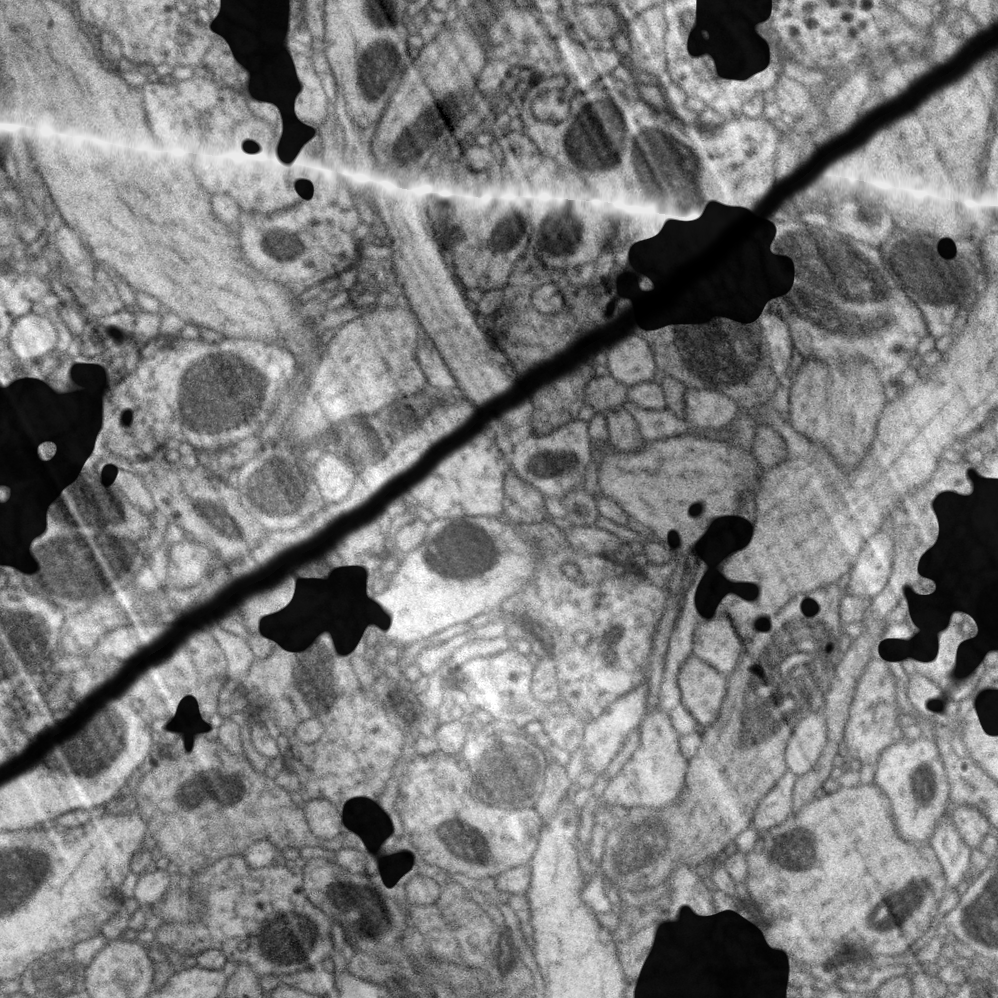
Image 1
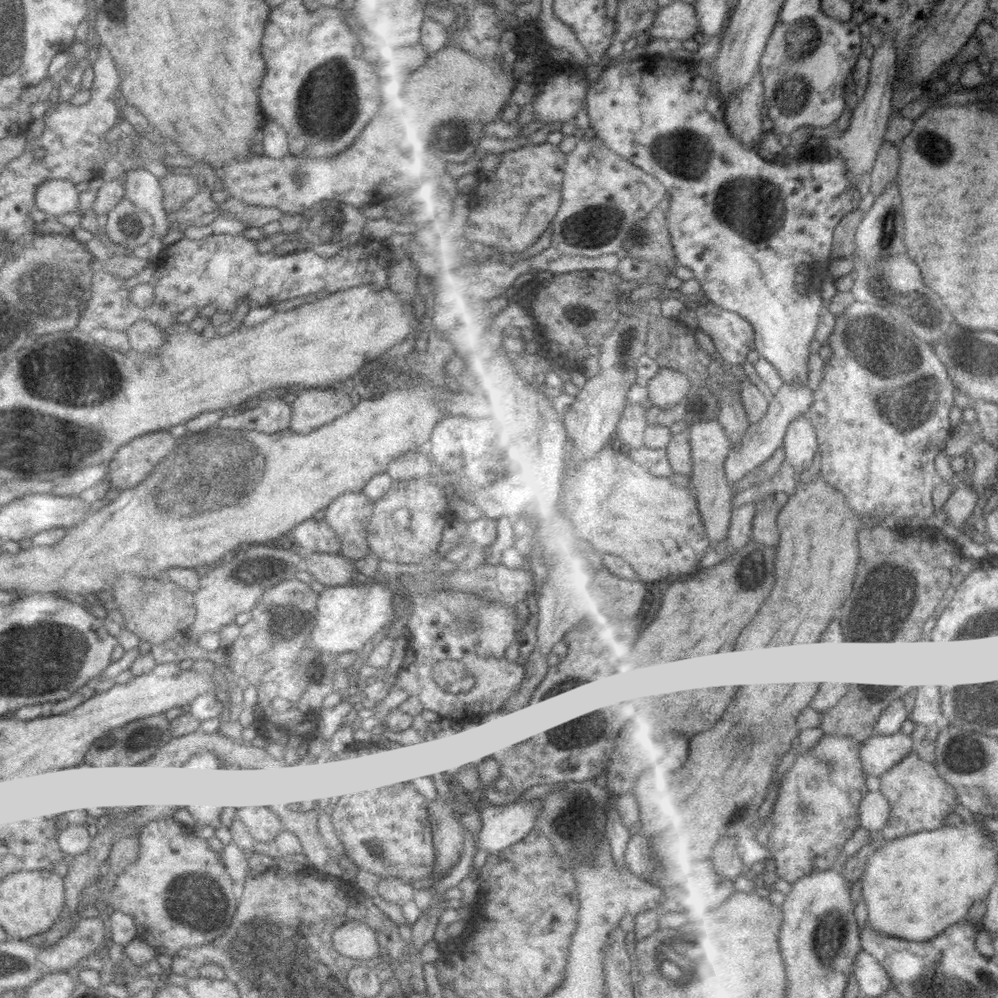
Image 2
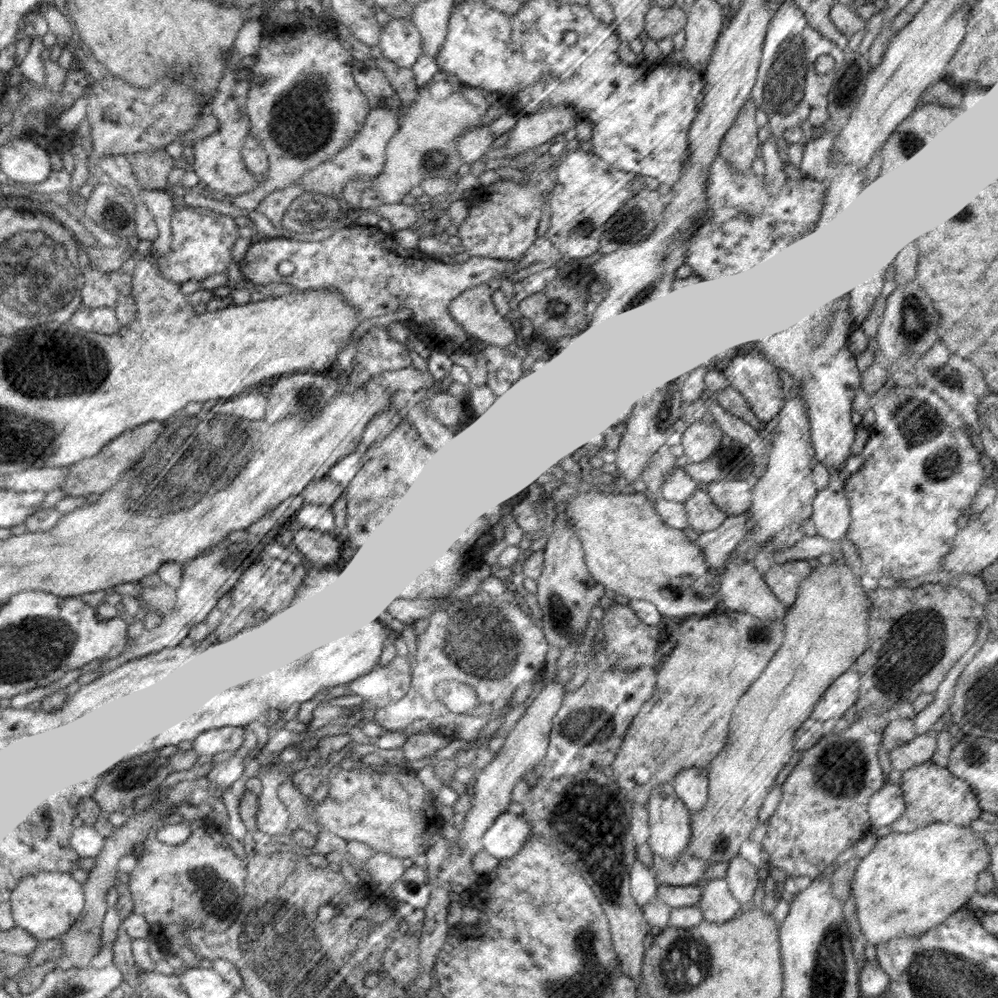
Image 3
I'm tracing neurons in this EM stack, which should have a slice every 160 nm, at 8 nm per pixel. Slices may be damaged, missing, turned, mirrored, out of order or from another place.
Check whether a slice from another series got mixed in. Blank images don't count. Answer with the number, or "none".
none

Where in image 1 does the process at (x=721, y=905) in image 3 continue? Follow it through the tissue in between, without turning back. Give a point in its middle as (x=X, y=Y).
(x=775, y=807)

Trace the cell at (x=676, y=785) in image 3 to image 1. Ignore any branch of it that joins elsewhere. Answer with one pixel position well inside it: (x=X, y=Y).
(x=717, y=642)

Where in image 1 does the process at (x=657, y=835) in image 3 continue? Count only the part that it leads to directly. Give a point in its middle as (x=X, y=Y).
(x=702, y=688)

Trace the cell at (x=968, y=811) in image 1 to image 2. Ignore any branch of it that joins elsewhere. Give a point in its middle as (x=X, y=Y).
(x=871, y=978)

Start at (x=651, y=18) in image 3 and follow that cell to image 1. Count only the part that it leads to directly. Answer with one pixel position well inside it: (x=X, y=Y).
(x=600, y=21)

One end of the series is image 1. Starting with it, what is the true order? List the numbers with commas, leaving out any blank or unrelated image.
1, 2, 3

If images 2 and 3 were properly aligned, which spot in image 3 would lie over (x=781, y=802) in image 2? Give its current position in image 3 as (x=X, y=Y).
(x=792, y=805)

